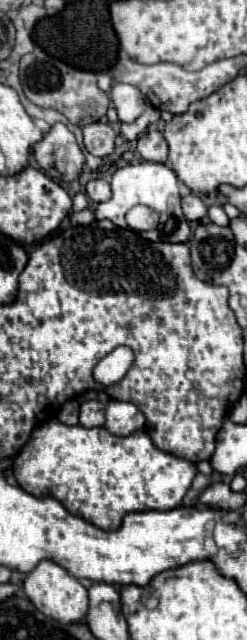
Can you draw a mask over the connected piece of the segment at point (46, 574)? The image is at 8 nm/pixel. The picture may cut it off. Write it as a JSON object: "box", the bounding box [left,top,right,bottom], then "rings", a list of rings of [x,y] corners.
{"box":[24,561,88,623],"rings":[[[40,561],[38,567],[24,579],[24,593],[44,615],[60,623],[78,623],[88,613],[88,591],[86,587],[72,577],[64,567],[54,561]]]}

